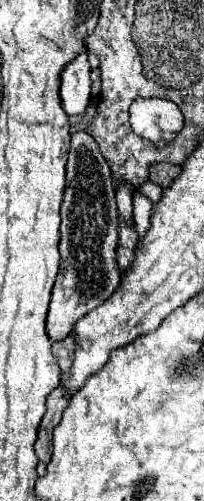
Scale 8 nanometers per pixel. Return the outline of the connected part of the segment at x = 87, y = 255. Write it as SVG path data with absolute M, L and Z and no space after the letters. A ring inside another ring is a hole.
M84 130L72 134L72 148L66 164L66 190L62 202L60 234L62 262L52 288L52 300L46 318L46 334L54 342L64 340L72 332L76 320L102 304L102 300L108 300L120 280L120 268L116 262L118 210L112 176L98 144Z

